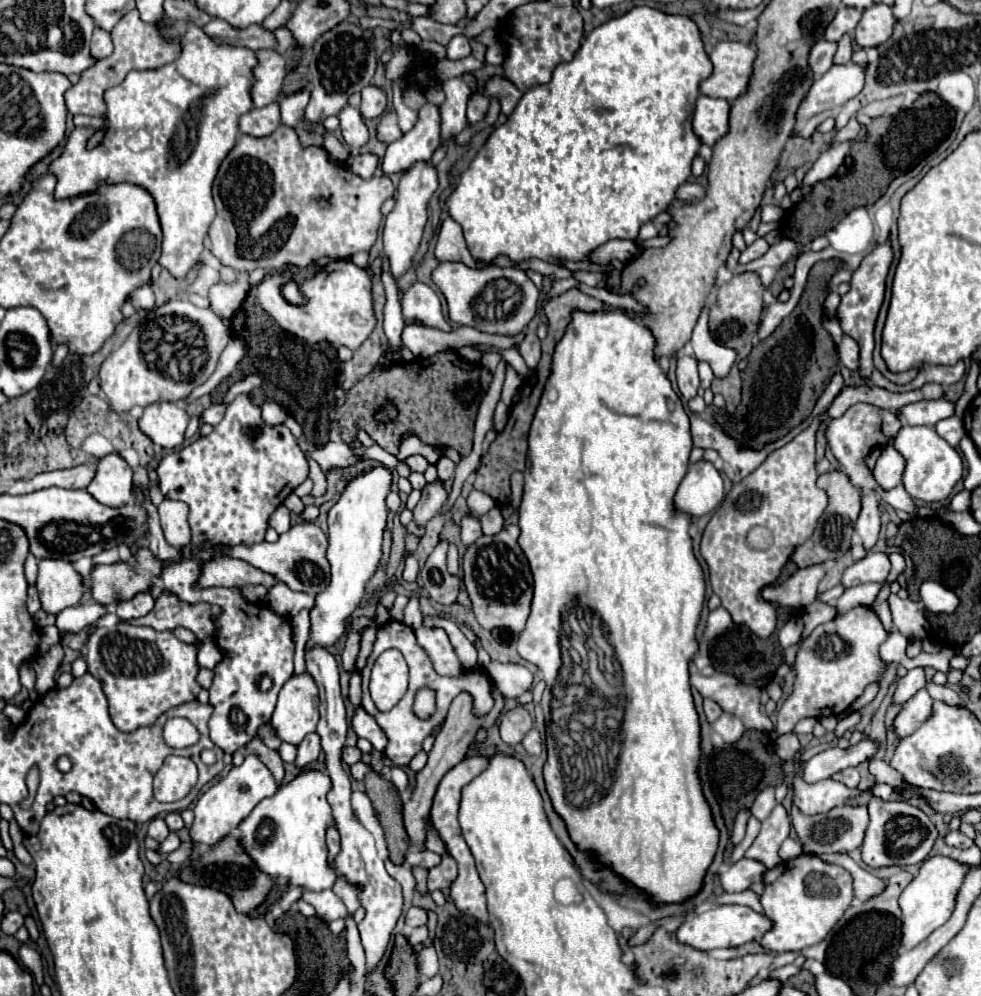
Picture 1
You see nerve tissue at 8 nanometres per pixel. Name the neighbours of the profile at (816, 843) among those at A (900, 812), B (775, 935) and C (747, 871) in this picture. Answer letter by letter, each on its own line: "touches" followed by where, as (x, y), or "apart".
A: touches (866, 827)
B: touches (812, 853)
C: apart

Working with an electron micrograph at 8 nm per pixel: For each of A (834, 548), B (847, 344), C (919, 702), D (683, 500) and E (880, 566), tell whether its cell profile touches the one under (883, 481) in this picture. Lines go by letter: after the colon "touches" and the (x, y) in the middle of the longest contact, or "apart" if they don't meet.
A: apart
B: apart
C: apart
D: apart
E: apart

